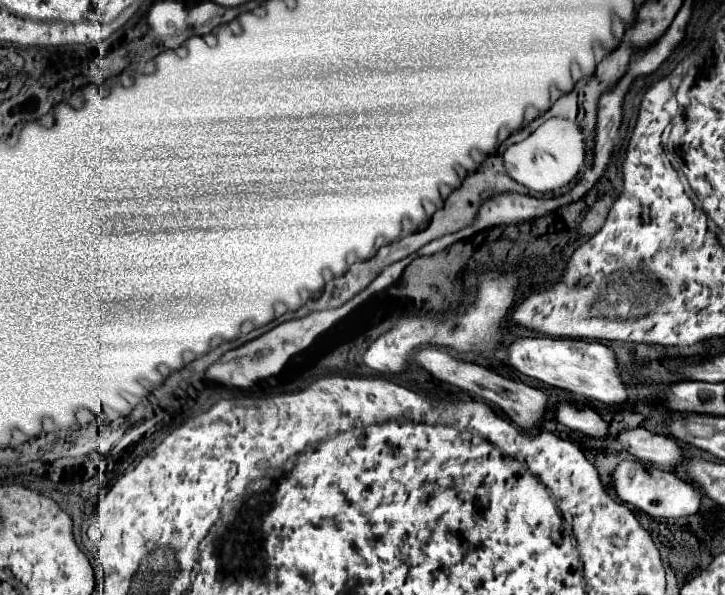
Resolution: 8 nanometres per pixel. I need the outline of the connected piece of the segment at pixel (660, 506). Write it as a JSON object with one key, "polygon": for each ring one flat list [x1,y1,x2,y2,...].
{"polygon":[[622,461,614,471,614,487,624,503,636,505,652,517,688,517,700,509,700,491,688,481,678,479,674,473,646,467,640,461]]}

